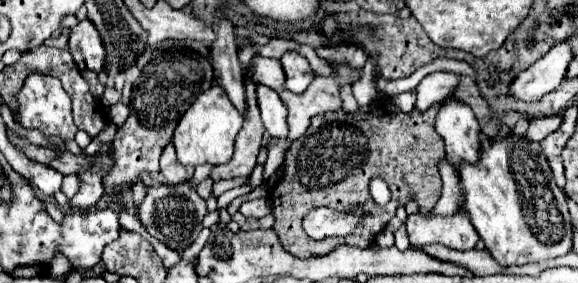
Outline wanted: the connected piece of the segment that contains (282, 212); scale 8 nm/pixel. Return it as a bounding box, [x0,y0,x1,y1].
[270,96,446,258]

